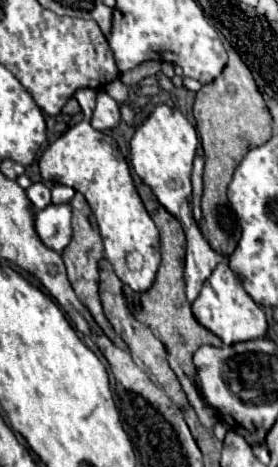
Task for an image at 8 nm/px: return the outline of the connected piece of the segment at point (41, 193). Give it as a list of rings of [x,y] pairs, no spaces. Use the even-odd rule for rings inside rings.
[[[33,183],[27,189],[27,197],[31,199],[31,203],[37,209],[45,209],[51,203],[51,189],[47,185],[43,185],[43,183]]]

